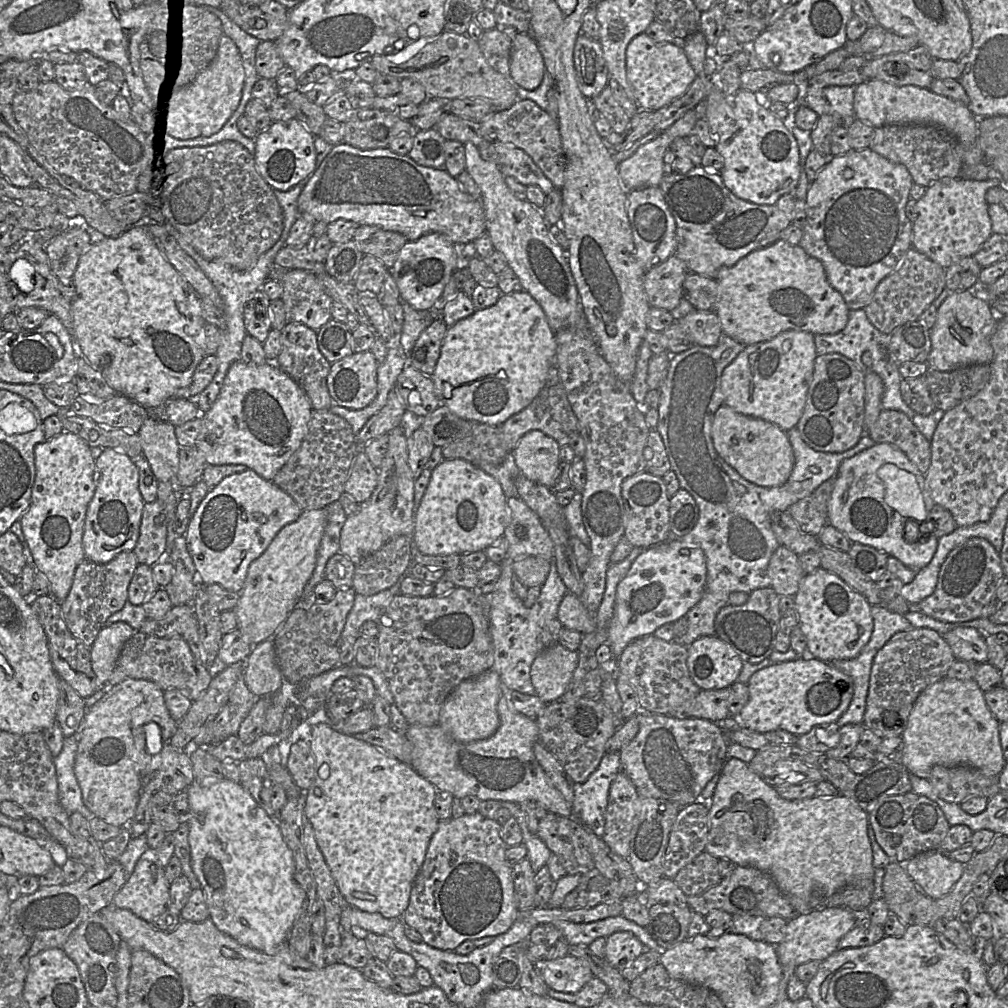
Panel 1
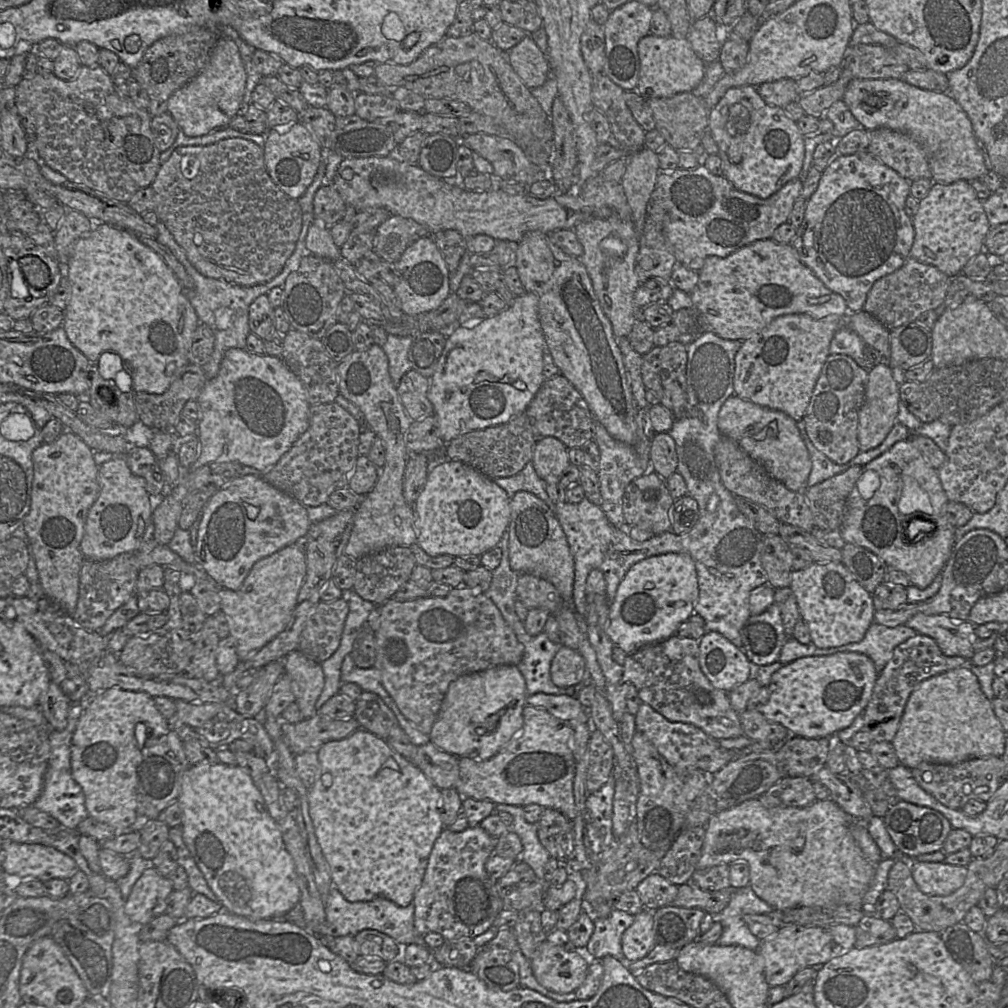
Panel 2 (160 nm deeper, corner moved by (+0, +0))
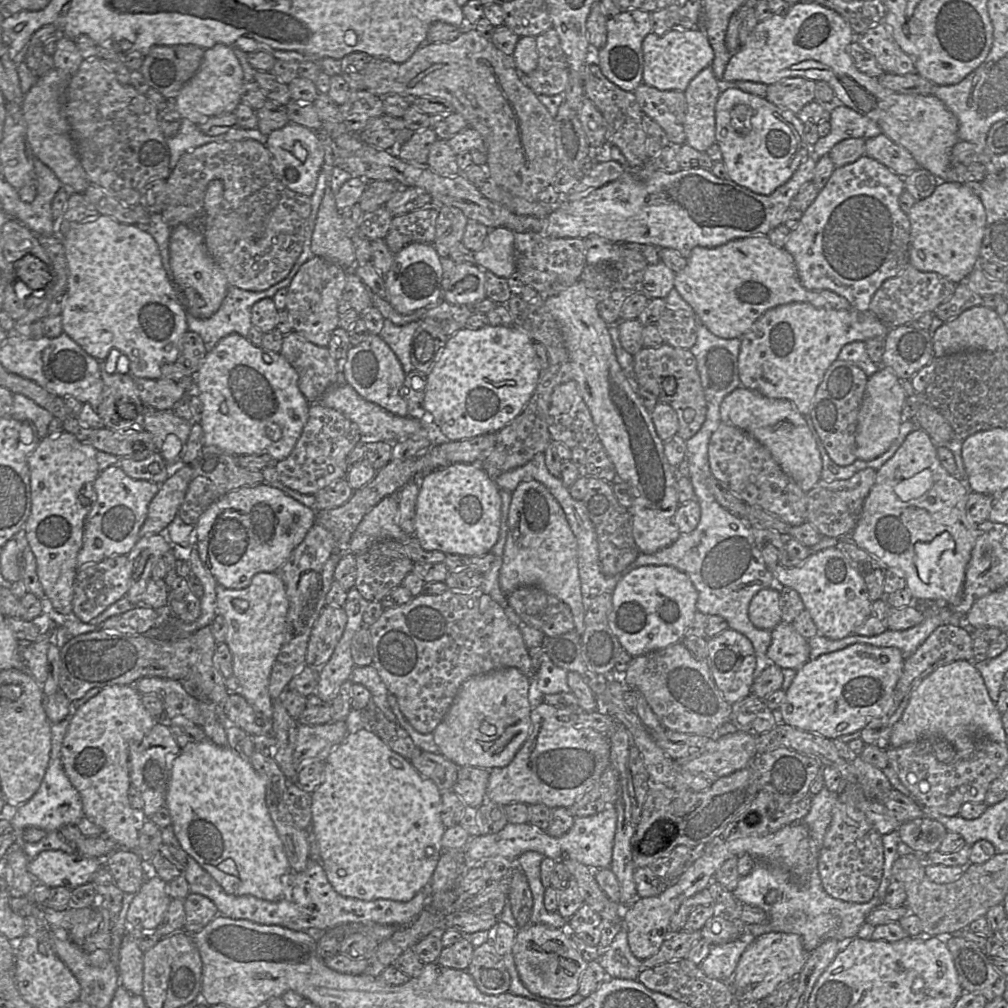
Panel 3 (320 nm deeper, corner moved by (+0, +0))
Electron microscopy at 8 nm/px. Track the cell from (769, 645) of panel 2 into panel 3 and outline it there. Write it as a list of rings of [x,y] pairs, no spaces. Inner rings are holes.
[[[782,621],[771,630],[771,643],[767,656],[772,664],[782,669],[798,670],[810,660],[808,640],[791,624]]]

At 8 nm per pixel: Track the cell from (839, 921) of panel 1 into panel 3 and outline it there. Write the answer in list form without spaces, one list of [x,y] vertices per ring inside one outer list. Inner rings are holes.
[[[769,932],[756,937],[742,954],[735,973],[726,982],[740,1002],[761,1001],[787,981],[798,977],[809,957],[797,934]]]

